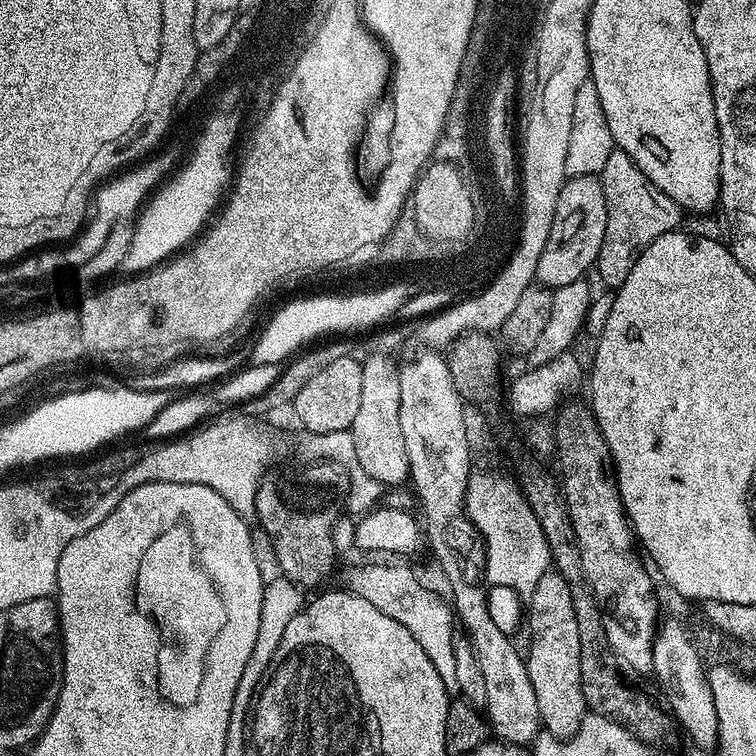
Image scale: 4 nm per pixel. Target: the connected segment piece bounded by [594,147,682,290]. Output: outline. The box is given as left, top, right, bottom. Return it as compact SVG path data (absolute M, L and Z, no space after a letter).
M613 147L610 158L606 158L606 166L602 166L598 175L606 194L606 238L602 238L602 250L598 250L594 272L609 290L615 290L626 282L630 270L634 270L634 262L638 262L642 250L646 250L654 238L681 227L682 210L662 194L620 148Z

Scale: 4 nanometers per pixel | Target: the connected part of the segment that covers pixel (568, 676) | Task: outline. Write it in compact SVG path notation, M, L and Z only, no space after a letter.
M555 570L545 572L534 586L531 596L526 600L526 630L532 637L526 648L526 663L530 676L530 686L534 686L534 698L538 700L538 714L543 731L554 740L571 740L582 726L586 715L586 705L579 680L579 642L574 606L571 605L567 584Z

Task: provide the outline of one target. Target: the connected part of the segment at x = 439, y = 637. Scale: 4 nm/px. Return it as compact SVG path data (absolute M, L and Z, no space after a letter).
M360 562L357 568L352 568L345 574L343 587L358 594L358 598L366 598L366 602L378 606L378 610L382 610L382 614L389 618L394 618L394 622L402 622L402 626L414 634L418 646L426 650L426 655L430 657L430 662L434 662L434 670L438 670L445 686L449 690L455 689L453 609L447 599L444 601L442 597L435 596L404 564L407 563L385 562L374 565Z

